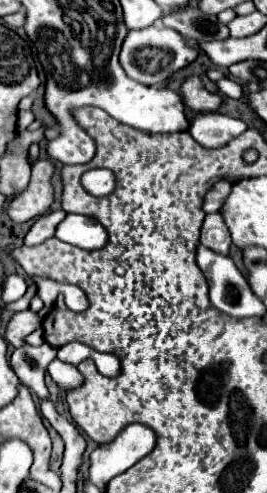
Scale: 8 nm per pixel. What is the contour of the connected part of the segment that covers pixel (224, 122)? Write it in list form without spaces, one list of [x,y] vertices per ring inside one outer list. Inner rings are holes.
[[[204,112],[193,118],[188,132],[202,146],[222,146],[246,130],[242,120],[218,112]]]

